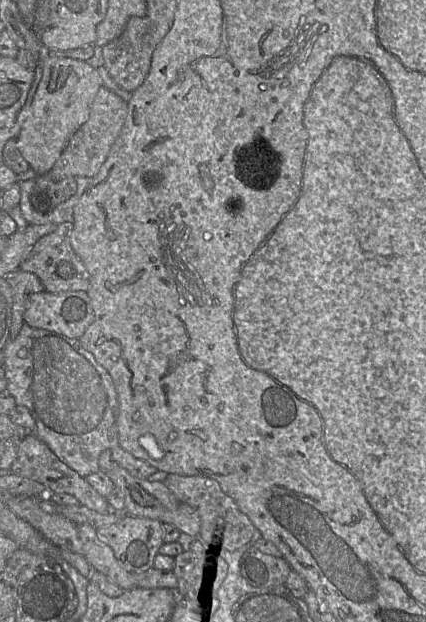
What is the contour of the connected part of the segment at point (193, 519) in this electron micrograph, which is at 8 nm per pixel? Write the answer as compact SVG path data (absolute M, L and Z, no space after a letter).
M121 466L106 472L106 474L114 486L121 489L125 495L125 515L168 523L176 527L180 532L190 536L196 536L200 533L201 520L197 511L191 506L180 502L164 482L151 482L147 479L136 478Z

